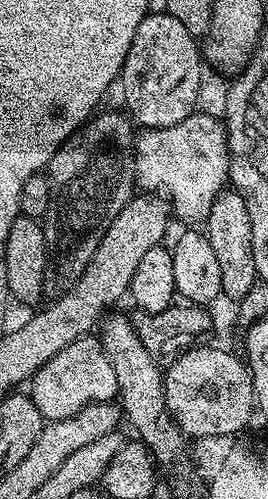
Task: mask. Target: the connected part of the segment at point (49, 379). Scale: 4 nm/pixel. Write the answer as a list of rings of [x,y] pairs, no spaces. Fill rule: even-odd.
[[[94,334],[82,335],[37,369],[29,381],[29,394],[44,420],[68,419],[90,403],[112,402],[119,394],[117,373],[113,373],[113,365],[109,365],[109,357],[105,357],[98,338]]]

